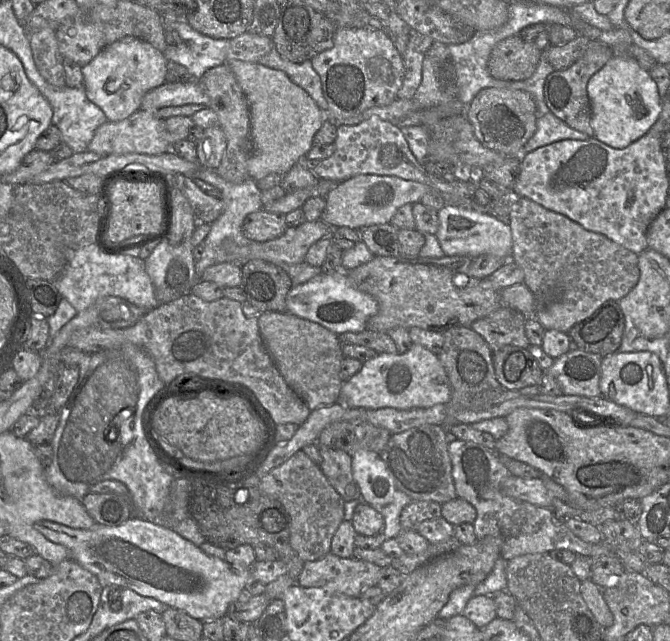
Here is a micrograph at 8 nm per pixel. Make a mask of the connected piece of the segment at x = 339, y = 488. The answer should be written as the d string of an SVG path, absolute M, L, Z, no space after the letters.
M319 446L321 471L345 502L361 499L358 484L352 475L352 456L348 453Z

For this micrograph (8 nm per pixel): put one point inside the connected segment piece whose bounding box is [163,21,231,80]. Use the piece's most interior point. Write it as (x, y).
(197, 52)

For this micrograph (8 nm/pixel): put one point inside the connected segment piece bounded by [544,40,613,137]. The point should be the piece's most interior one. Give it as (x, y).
(565, 91)

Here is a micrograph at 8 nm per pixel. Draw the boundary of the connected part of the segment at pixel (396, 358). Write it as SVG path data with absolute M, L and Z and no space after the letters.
M413 343L404 354L381 353L363 362L360 371L342 383L336 403L349 408L408 410L446 404L450 399L450 382L438 355Z

